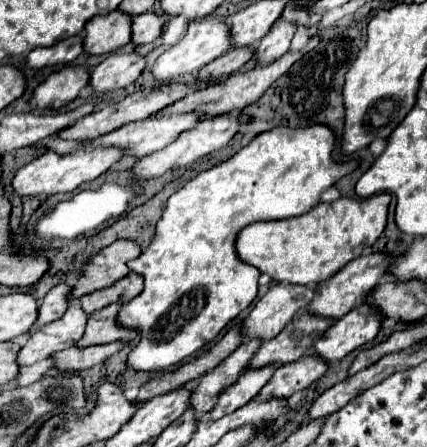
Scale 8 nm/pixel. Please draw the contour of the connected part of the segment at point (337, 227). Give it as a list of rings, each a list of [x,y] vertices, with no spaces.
[[[380,193],[368,199],[340,197],[332,203],[318,203],[312,211],[280,221],[260,221],[244,227],[236,241],[236,251],[244,263],[256,265],[274,281],[318,285],[336,275],[382,235],[388,217],[390,195]]]

